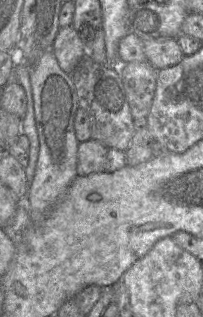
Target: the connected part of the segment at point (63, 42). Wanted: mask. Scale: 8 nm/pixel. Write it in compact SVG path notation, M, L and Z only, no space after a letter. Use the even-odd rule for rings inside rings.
M71 25L59 26L52 51L60 67L71 74L79 60L84 57L84 44L79 32Z

